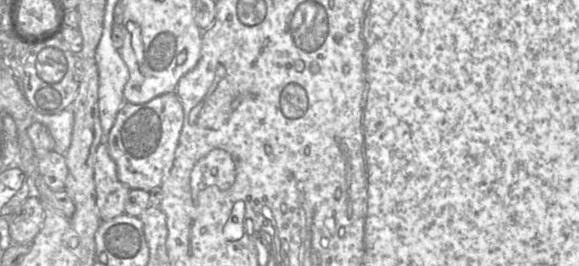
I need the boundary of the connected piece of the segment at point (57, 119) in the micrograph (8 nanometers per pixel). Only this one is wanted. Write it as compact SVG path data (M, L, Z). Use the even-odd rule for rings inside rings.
M72 106L58 114L51 115L40 113L37 110L31 110L31 117L26 117L23 120L42 123L49 130L55 141L54 151L59 154L65 154L67 152L71 144L74 124Z

